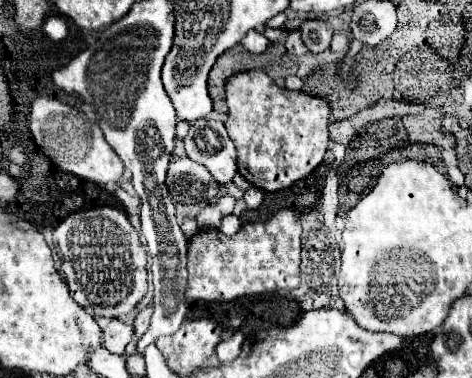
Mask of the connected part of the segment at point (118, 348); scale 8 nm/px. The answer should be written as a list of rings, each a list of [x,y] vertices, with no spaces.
[[[112,318],[102,332],[104,332],[104,346],[106,346],[112,354],[124,356],[124,350],[126,350],[126,346],[128,346],[128,342],[134,338],[132,326],[124,324],[124,322],[118,320],[118,318]]]

